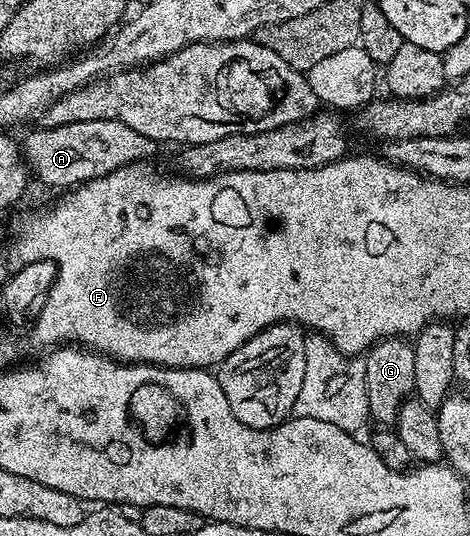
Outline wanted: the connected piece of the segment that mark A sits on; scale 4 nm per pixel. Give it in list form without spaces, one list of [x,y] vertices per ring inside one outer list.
[[[75,121],[58,127],[38,127],[38,131],[26,137],[25,143],[23,139],[21,154],[36,182],[38,179],[49,187],[72,189],[107,173],[115,173],[115,169],[149,161],[159,151],[154,139],[143,137],[143,133],[135,133],[135,129],[131,129],[131,125],[123,125],[123,121]]]

